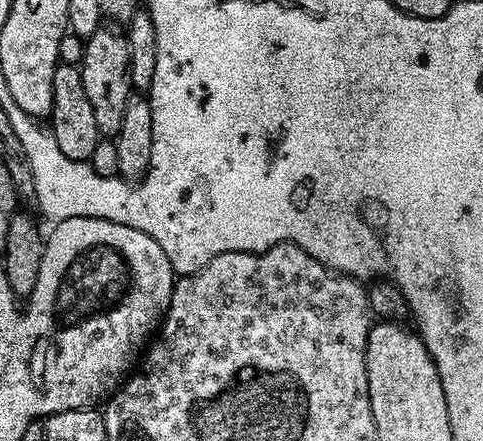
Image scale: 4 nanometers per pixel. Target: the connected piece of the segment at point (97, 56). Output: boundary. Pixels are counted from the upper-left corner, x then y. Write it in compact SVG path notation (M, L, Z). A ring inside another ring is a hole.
M100 25L82 46L83 63L80 62L78 68L81 85L85 85L85 97L89 97L89 105L93 105L93 118L97 121L100 136L114 137L121 129L125 105L133 94L127 36L118 26Z

